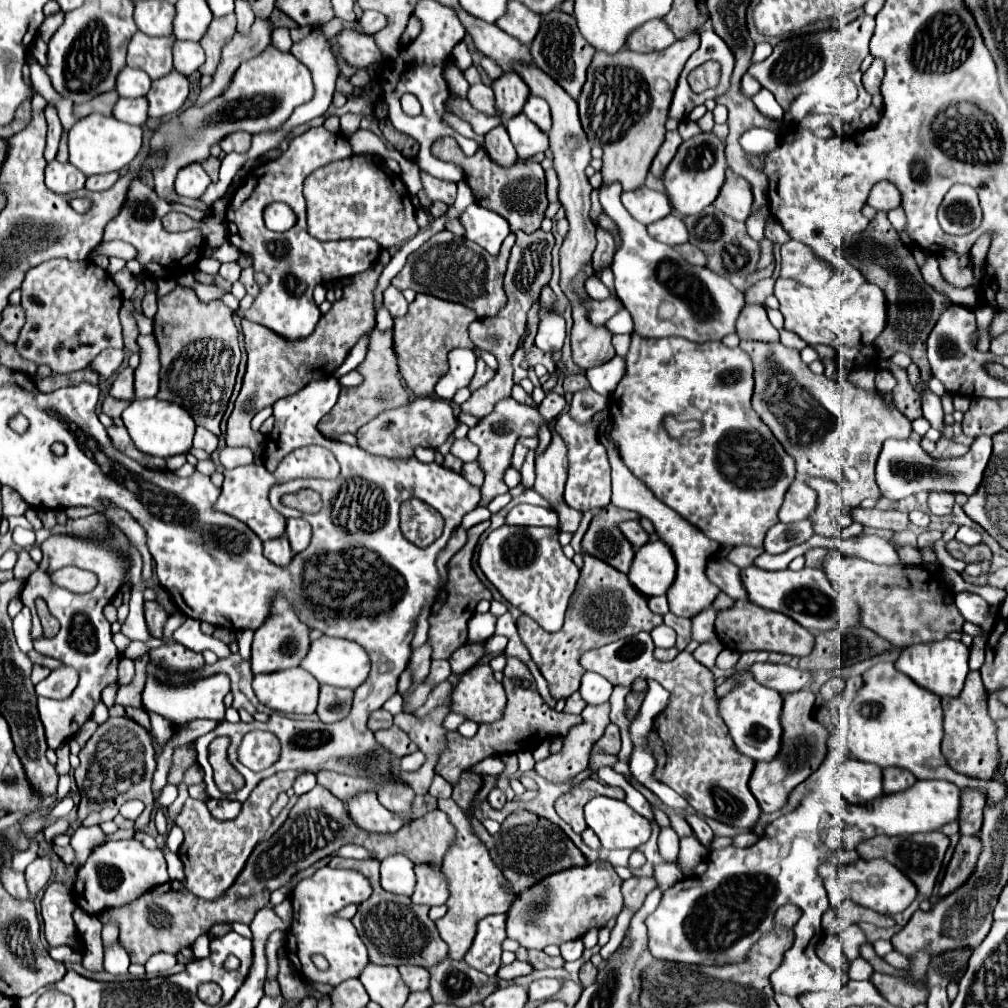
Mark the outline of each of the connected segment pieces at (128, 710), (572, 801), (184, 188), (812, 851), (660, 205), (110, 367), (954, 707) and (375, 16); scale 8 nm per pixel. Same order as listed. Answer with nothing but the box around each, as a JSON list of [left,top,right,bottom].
[[109,704,149,730],[555,778,625,834],[175,164,211,198],[645,780,959,996],[621,186,671,224],[87,350,123,378],[941,672,1001,778],[359,10,387,34]]

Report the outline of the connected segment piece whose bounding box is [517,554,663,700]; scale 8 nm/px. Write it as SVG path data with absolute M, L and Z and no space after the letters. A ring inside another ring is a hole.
M583 554L583 568L577 582L577 588L571 596L569 608L565 612L565 624L559 632L545 632L537 622L527 622L527 616L519 616L517 630L523 644L529 648L531 658L539 666L543 678L549 684L549 692L555 700L571 696L579 690L581 670L579 658L583 652L601 648L619 638L633 636L637 632L651 632L655 626L663 624L663 616L653 614L647 606L647 598L631 586L629 578L615 570L613 566L597 560L595 556Z

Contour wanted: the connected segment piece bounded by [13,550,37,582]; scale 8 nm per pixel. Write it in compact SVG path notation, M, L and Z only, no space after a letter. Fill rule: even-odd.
M21 550L19 552L19 560L17 560L15 568L13 568L15 578L21 580L21 582L25 582L27 580L27 574L31 574L33 570L37 570L37 564L31 560L31 556L25 550Z

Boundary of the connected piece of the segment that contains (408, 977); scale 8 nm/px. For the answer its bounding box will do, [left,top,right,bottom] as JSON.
[399,966,429,992]

